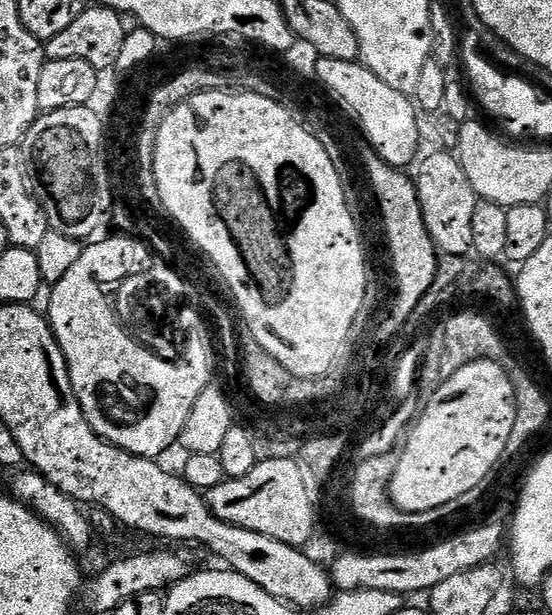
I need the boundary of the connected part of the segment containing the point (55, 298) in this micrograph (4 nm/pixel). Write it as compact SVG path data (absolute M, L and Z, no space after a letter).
M98 245L94 253L83 252L82 260L62 279L53 282L48 312L50 329L66 360L72 391L92 431L128 453L155 459L165 448L179 443L184 423L201 394L198 373L194 377L186 369L178 373L170 365L154 361L150 353L134 349L118 333L118 325L110 321L106 301L102 301L102 293L96 288L96 275L108 271L106 265L98 265L98 257L104 256L106 249Z

